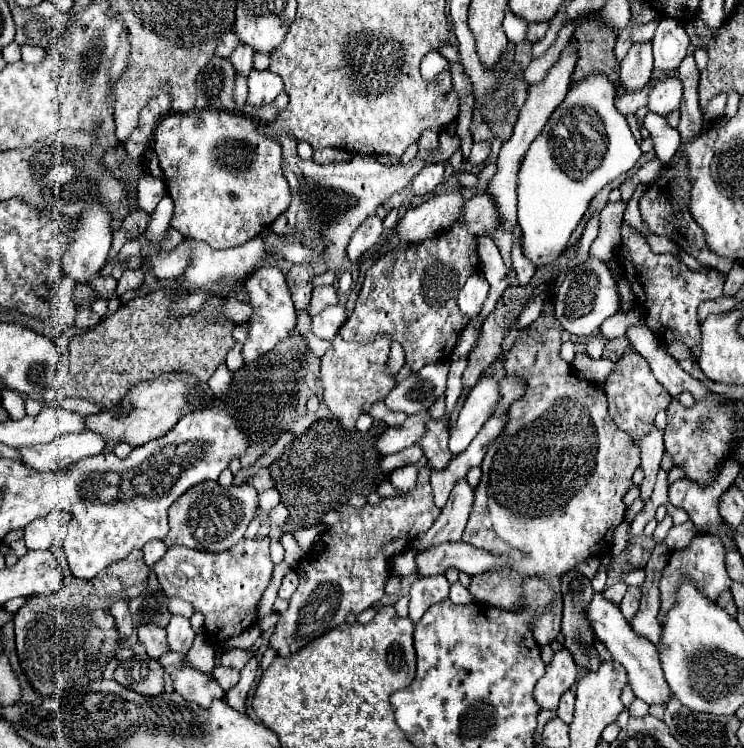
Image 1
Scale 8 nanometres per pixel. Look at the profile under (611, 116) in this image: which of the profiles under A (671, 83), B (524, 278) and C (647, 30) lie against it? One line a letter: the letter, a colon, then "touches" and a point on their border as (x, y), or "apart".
A: apart
B: touches (525, 256)
C: apart

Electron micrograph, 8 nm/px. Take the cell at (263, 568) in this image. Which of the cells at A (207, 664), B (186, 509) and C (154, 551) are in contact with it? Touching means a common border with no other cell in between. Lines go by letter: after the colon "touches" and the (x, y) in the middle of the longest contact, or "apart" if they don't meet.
A: touches (209, 640)
B: touches (203, 550)
C: touches (160, 559)

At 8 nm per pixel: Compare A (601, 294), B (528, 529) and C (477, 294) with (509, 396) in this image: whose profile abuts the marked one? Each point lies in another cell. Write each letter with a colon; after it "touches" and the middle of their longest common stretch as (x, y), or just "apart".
A: apart
B: touches (525, 383)
C: apart

